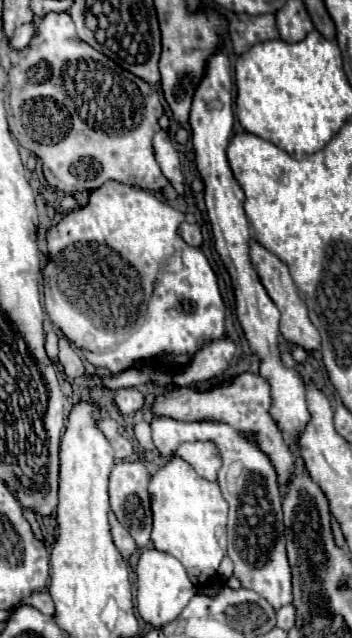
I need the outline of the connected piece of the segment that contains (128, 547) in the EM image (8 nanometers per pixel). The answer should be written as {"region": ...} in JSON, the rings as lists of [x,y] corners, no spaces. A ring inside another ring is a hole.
{"region":[[[110,511],[108,513],[108,521],[110,521],[110,529],[112,529],[112,539],[114,539],[114,545],[116,545],[116,549],[120,551],[120,555],[124,557],[124,559],[128,559],[138,547],[136,547],[136,543],[132,541],[132,537],[130,537],[130,533],[116,521],[116,515]]]}

